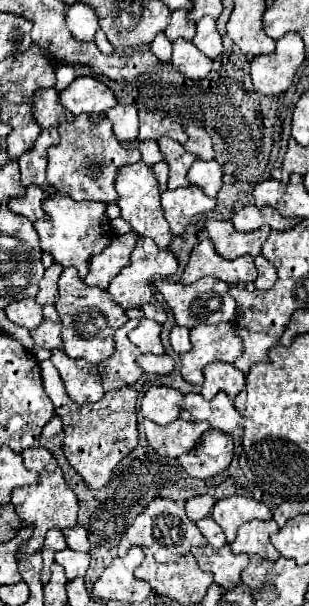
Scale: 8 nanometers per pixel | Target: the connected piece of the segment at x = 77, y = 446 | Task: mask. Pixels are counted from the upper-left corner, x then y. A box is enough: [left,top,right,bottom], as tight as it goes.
[41,362,137,488]

